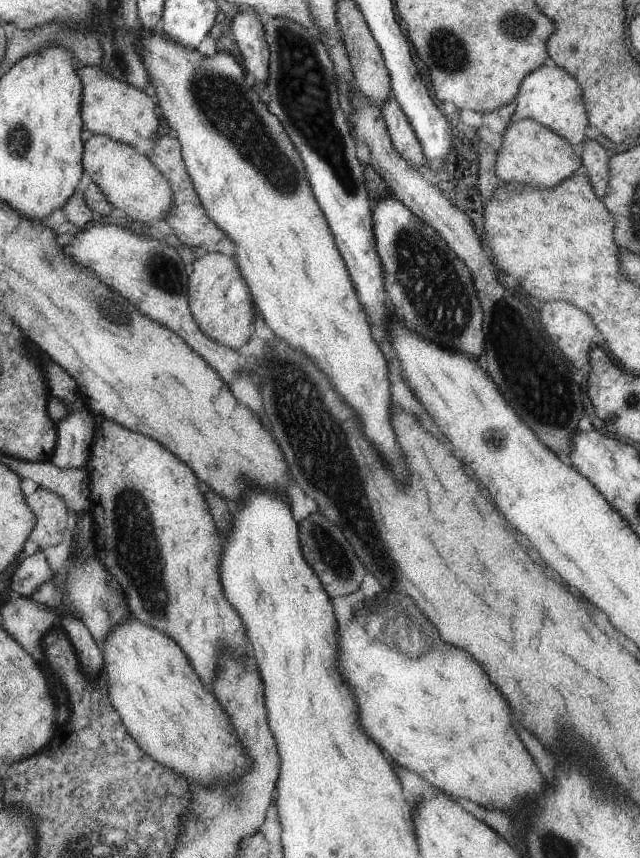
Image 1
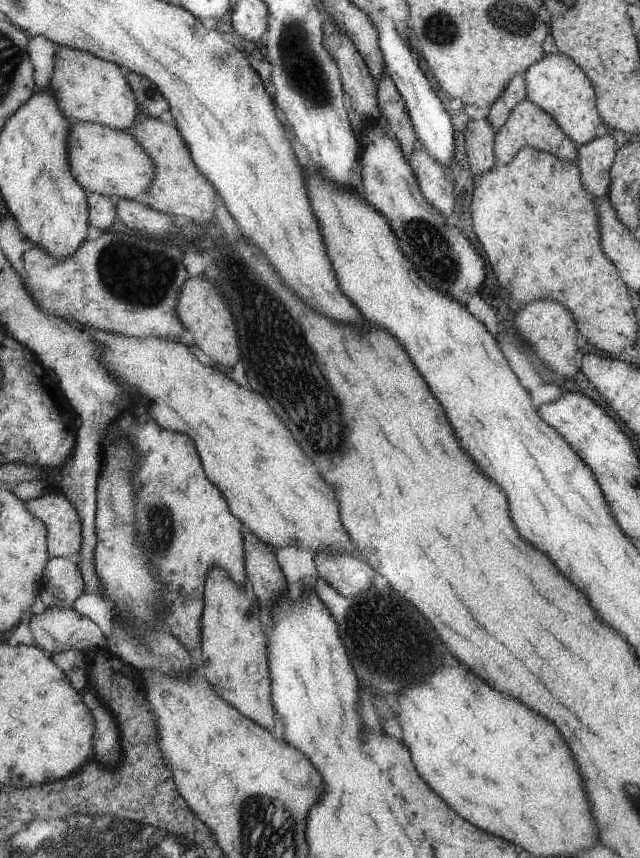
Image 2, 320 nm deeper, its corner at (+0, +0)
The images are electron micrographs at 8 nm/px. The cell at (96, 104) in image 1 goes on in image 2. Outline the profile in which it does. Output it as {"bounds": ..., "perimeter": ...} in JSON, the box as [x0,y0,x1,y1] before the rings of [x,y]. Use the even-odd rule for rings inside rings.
{"bounds":[49,45,141,131],"perimeter":[[[57,45],[49,88],[70,121],[91,122],[114,130],[130,131],[141,113],[125,75],[125,69],[118,64],[80,49]]]}

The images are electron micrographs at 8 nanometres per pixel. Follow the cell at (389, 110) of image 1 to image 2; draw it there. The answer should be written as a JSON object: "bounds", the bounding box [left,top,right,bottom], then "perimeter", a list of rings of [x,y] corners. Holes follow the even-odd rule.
{"bounds":[408,147,456,222],"perimeter":[[[420,147],[411,154],[408,162],[426,202],[452,222],[456,198],[452,193],[454,182],[450,172]]]}

